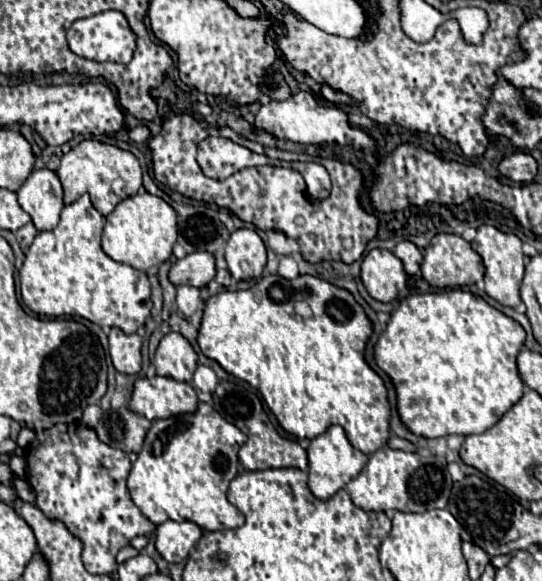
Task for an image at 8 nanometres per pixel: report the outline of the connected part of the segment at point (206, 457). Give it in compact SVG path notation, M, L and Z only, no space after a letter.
M199 403L199 409L191 415L175 415L169 419L155 421L151 429L147 431L143 449L139 451L139 457L133 463L129 479L127 479L127 487L129 487L133 503L155 525L161 525L167 519L173 519L173 521L197 523L205 531L241 527L245 517L241 515L239 509L235 509L235 505L227 501L227 489L229 489L229 483L237 477L237 471L239 471L237 453L241 443L245 441L247 437L235 425L227 423L207 403Z

